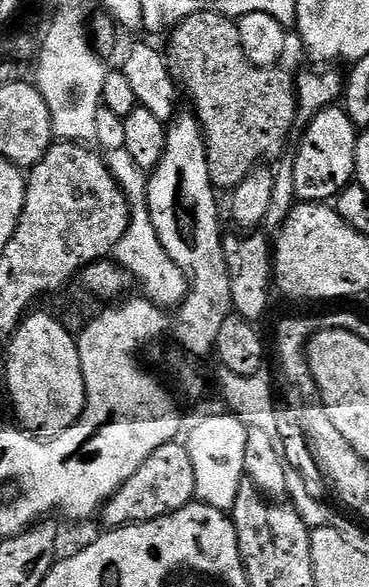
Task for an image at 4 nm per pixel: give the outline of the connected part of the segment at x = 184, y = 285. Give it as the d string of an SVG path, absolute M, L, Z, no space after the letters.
M110 151L107 162L115 181L123 189L123 193L129 199L129 228L123 233L123 241L114 249L112 258L118 267L125 272L126 276L137 278L137 283L142 287L144 298L150 303L162 308L169 309L179 305L185 300L189 291L189 278L171 261L167 249L163 249L163 241L159 241L159 233L151 221L149 212L149 175L139 164L131 158L131 153L123 151Z

